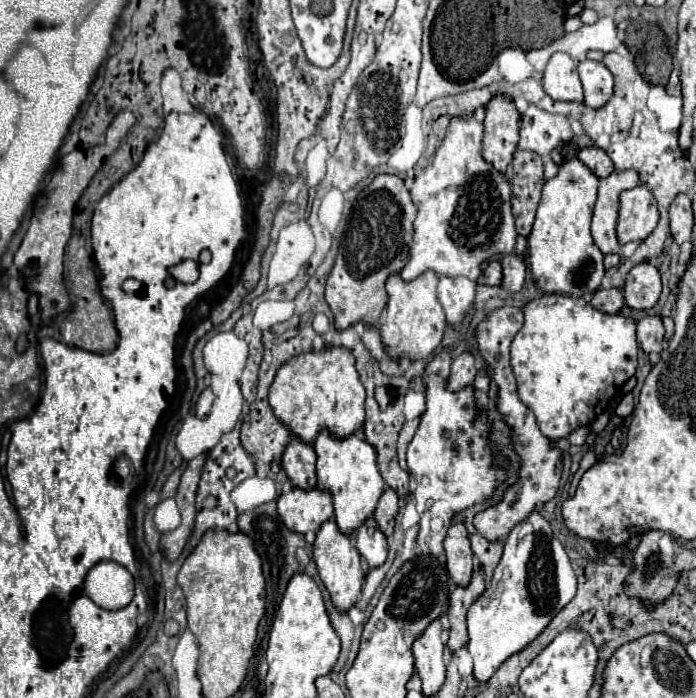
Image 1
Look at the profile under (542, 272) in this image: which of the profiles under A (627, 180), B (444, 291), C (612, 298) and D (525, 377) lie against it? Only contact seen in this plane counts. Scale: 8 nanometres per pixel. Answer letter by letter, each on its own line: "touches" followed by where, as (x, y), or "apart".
A: touches (591, 221)
B: apart
C: touches (595, 291)
D: touches (566, 294)

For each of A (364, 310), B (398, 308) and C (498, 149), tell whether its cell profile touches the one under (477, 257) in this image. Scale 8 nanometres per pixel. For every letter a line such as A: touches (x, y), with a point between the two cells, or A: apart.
A: touches (412, 227)
B: touches (419, 275)
C: touches (484, 157)

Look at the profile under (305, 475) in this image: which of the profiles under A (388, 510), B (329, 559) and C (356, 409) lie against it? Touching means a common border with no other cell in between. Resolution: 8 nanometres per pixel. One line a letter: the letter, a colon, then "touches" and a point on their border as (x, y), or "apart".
A: apart
B: apart
C: touches (301, 439)

